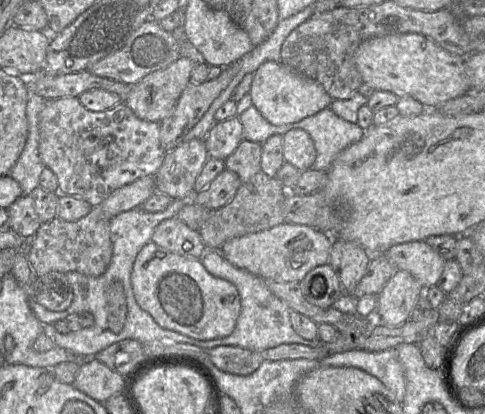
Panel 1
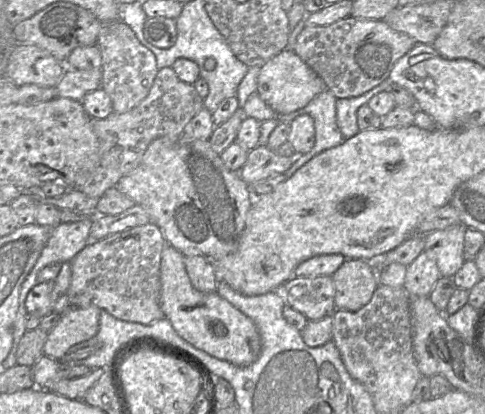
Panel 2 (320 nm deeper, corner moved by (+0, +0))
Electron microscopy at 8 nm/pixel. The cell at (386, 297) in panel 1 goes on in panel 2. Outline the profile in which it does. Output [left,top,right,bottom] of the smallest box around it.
[403,250,440,297]

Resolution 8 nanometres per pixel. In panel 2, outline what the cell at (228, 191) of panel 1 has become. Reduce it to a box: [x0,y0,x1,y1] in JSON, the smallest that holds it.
[240,146,296,184]

